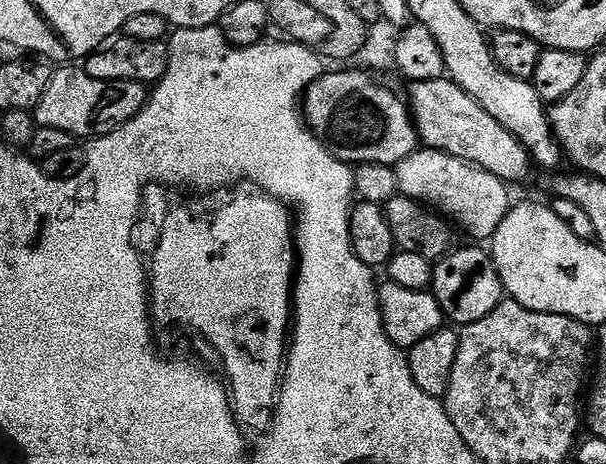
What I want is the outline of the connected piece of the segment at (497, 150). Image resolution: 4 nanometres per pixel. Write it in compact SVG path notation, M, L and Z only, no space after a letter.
M444 76L437 80L410 83L409 89L411 117L415 119L415 129L419 131L426 149L440 150L442 154L480 166L508 184L523 182L530 176L533 159L525 147L457 83Z

